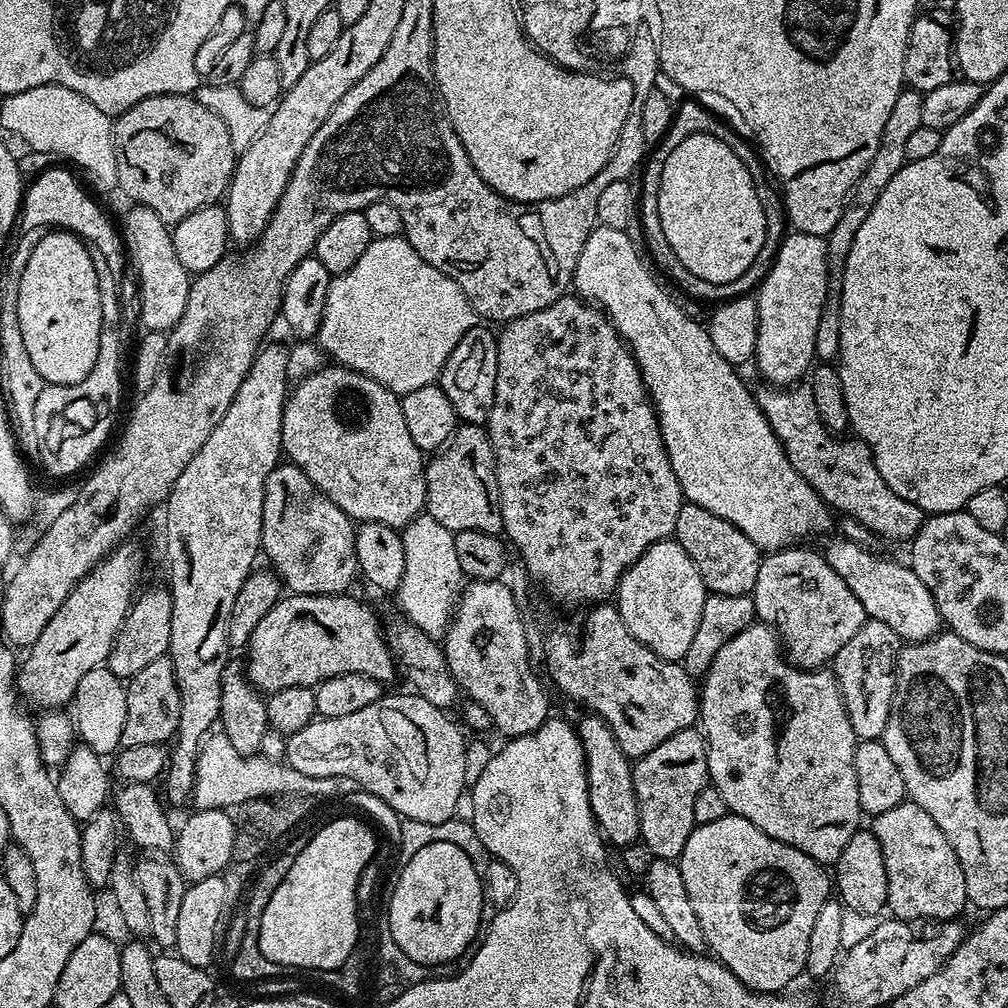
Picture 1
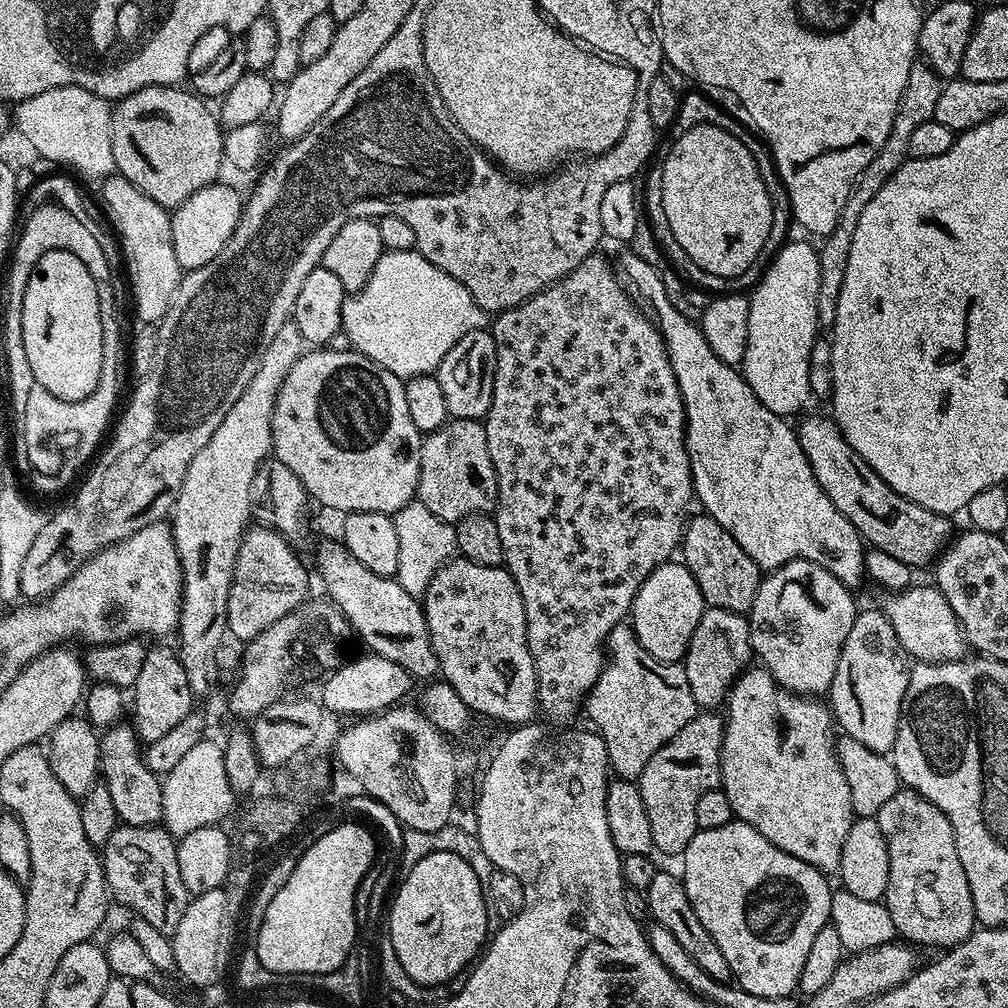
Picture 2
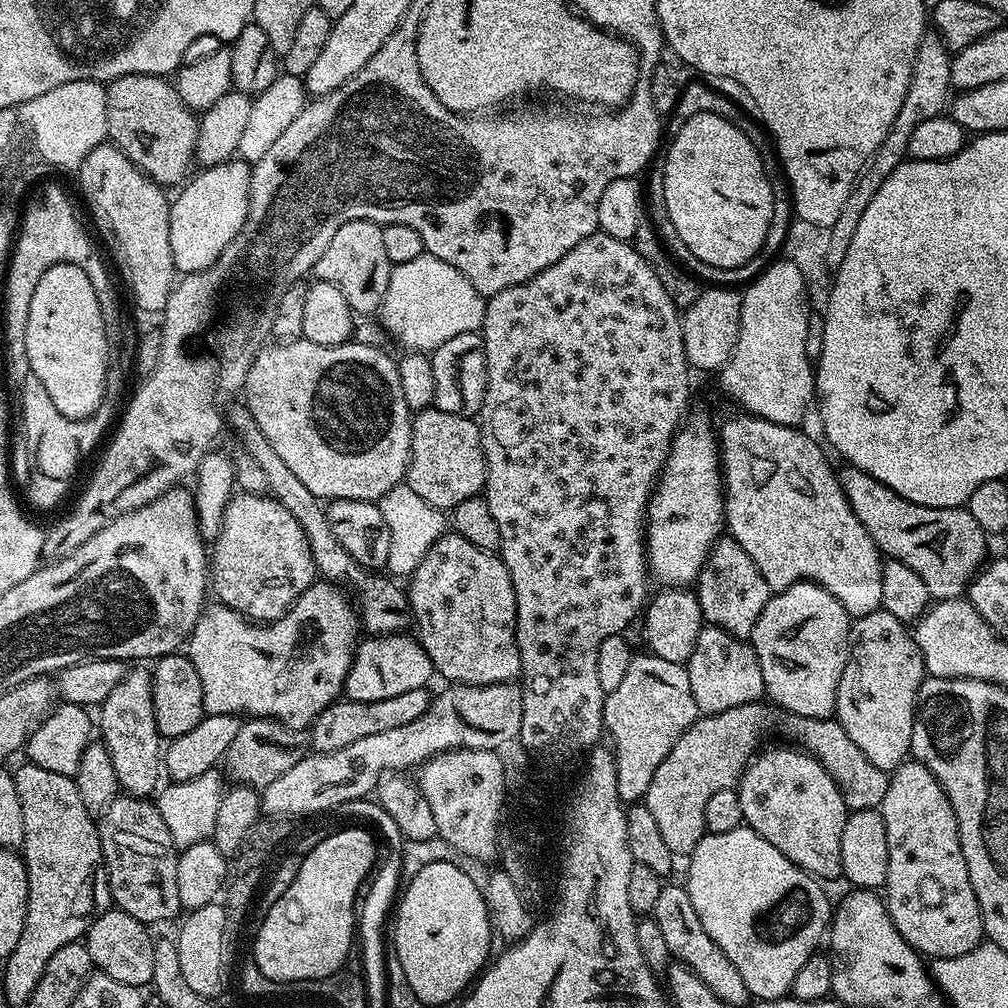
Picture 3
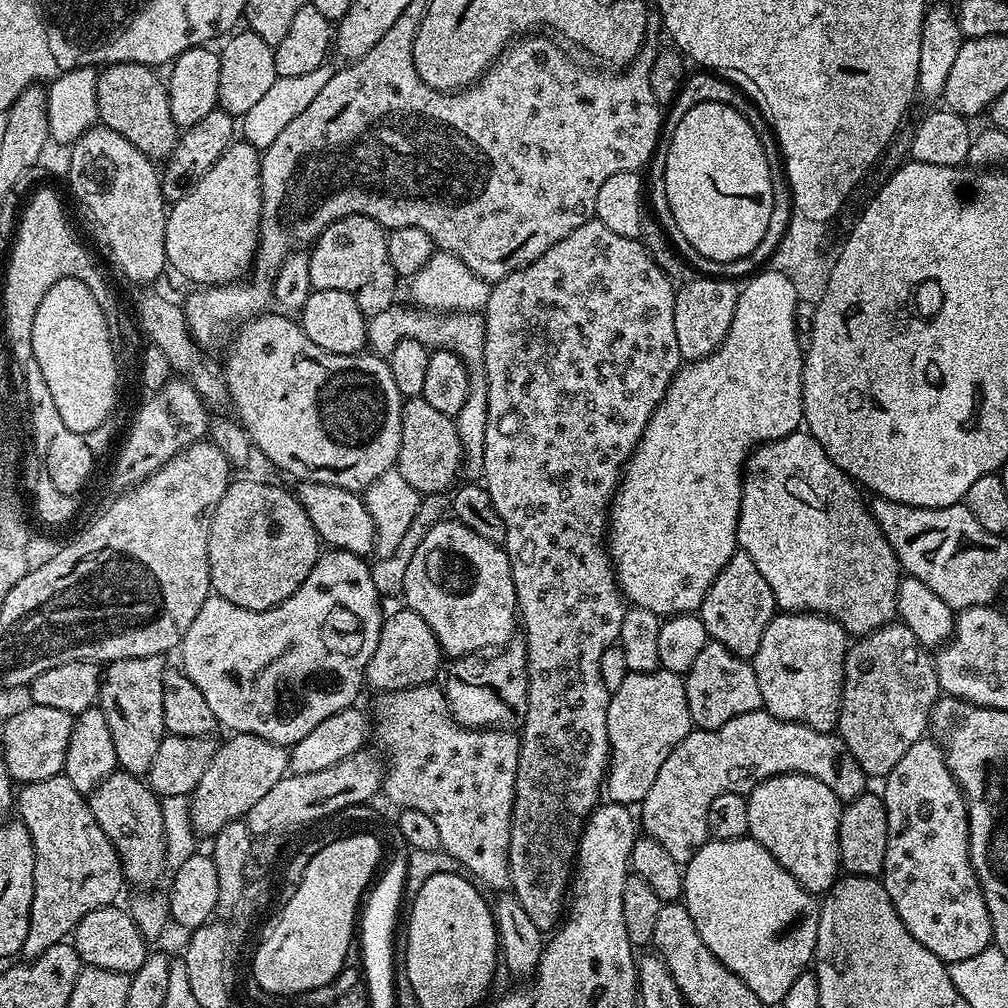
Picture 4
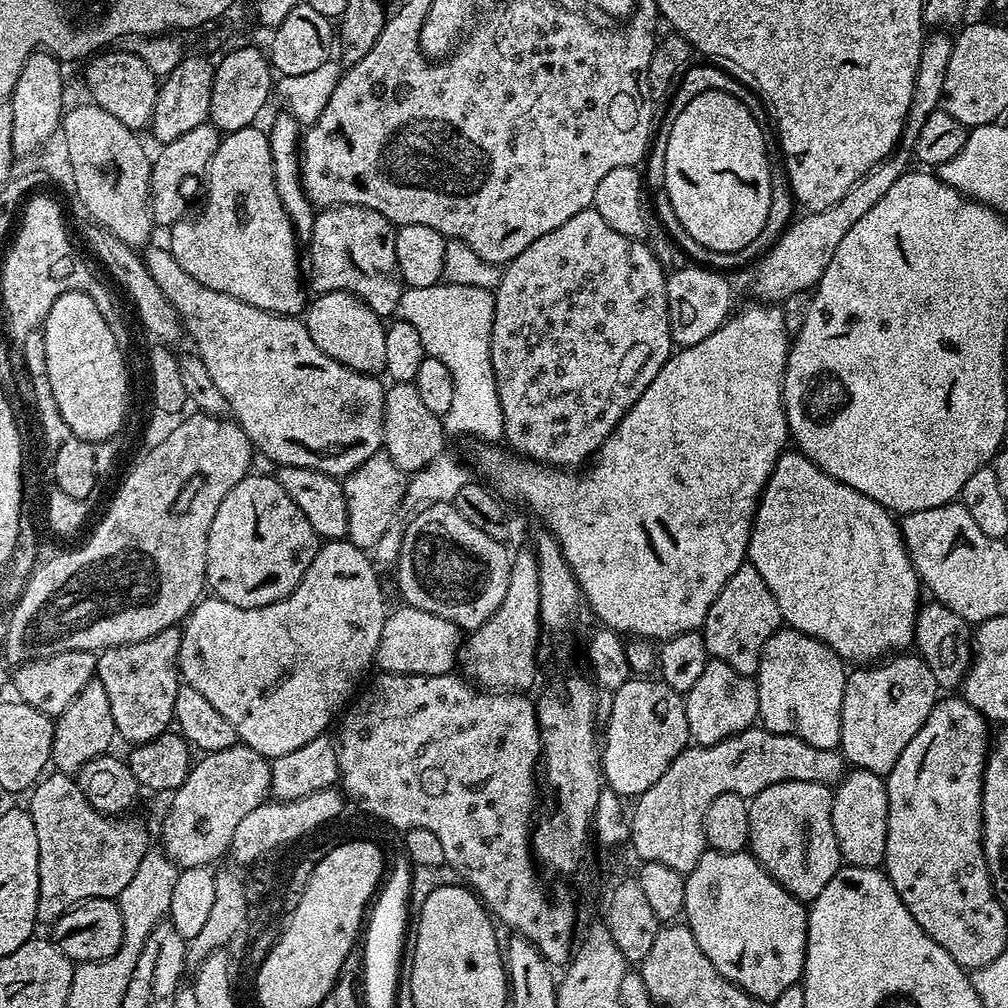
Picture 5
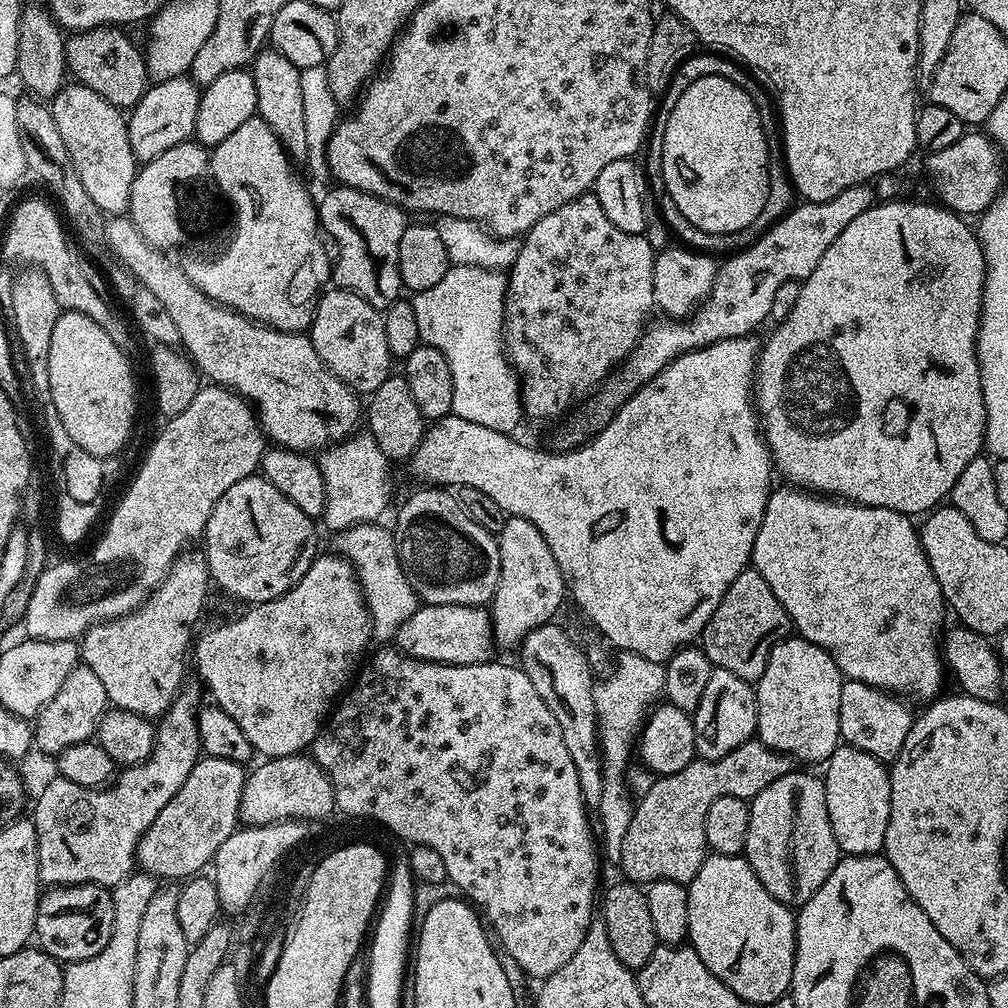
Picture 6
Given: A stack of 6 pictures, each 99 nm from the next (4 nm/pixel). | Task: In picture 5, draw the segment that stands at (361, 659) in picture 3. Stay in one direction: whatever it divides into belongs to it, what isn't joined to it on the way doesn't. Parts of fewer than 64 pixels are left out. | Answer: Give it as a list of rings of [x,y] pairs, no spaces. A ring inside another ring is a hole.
[[[399,606],[387,613],[382,626],[382,638],[378,638],[375,667],[380,672],[394,674],[449,674],[457,667],[462,643],[462,630],[438,614]]]

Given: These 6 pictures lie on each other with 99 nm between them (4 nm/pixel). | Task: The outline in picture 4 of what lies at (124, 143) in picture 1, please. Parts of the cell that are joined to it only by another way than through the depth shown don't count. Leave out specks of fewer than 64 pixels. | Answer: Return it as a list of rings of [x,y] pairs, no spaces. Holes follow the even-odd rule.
[[[109,64],[97,75],[96,93],[98,94],[99,123],[126,138],[126,142],[138,146],[153,162],[167,161],[178,143],[178,129],[170,114],[170,98],[163,79],[155,76],[153,69],[146,64]]]

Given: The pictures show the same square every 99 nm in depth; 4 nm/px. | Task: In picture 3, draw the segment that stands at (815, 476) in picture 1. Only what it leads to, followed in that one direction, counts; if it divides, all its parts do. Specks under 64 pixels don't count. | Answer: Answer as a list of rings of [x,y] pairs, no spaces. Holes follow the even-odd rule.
[[[851,466],[841,467],[838,475],[854,514],[858,514],[858,522],[866,526],[866,534],[874,538],[887,559],[910,566],[910,570],[914,570],[914,574],[926,582],[929,597],[955,600],[965,595],[972,576],[989,555],[990,540],[989,533],[984,532],[978,522],[974,522],[967,507],[918,506],[902,498],[902,494],[894,494],[894,490],[878,482],[878,478],[870,478],[870,474]]]

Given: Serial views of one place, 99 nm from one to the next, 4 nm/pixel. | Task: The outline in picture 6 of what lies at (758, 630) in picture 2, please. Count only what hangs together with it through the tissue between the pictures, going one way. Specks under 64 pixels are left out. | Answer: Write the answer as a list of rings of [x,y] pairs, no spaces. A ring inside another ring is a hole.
[[[793,634],[787,640],[783,640],[781,644],[776,644],[774,650],[770,650],[770,658],[766,662],[766,670],[762,670],[762,678],[755,681],[756,690],[756,736],[761,740],[767,748],[773,748],[776,752],[781,752],[783,756],[792,757],[793,761],[800,762],[805,760],[808,764],[816,764],[826,762],[834,754],[834,750],[841,747],[840,738],[840,715],[838,714],[838,702],[842,702],[842,686],[845,677],[841,676],[838,666],[834,662],[834,658],[826,651],[822,650],[822,646],[818,646],[814,642],[805,640],[799,634]]]

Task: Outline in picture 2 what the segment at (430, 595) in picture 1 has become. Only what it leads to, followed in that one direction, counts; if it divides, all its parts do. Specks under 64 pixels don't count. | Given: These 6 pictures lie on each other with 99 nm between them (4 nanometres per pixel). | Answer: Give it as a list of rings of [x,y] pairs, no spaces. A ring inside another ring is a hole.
[[[413,502],[394,513],[394,530],[398,530],[398,570],[394,577],[406,594],[420,598],[430,586],[437,570],[457,555],[456,529],[426,506]]]

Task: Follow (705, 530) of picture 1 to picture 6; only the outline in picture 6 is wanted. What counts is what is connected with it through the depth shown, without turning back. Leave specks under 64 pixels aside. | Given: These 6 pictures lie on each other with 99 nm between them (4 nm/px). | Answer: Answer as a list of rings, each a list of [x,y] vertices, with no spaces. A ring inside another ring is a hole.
[[[749,566],[730,582],[730,590],[726,590],[722,602],[718,602],[718,610],[714,610],[704,628],[702,647],[713,668],[730,670],[730,674],[738,674],[738,678],[755,682],[762,678],[762,670],[766,670],[770,650],[793,632],[790,614],[786,614],[782,602],[774,598],[774,590],[770,590],[766,578]]]

